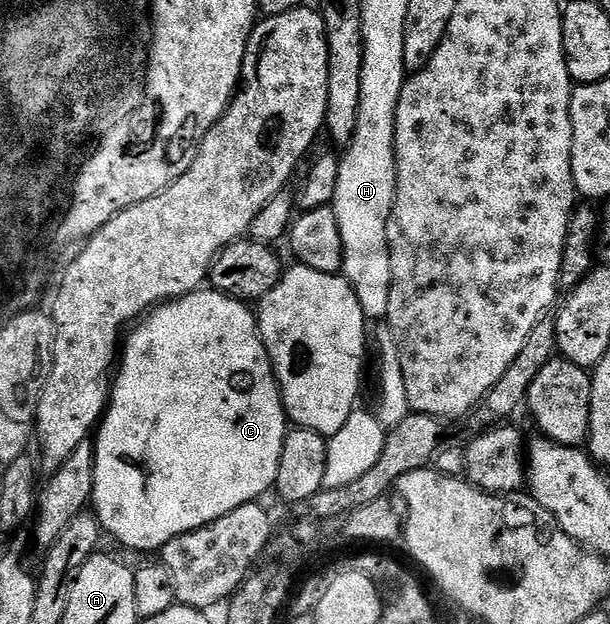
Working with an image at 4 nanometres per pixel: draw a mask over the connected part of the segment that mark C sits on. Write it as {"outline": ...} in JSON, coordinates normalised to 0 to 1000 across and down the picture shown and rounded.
{"outline":[[[351,463],[313,466],[293,479],[277,479],[272,486],[248,494],[207,532],[198,550],[198,567],[192,575],[192,599],[179,625],[175,657],[169,660],[159,684],[162,699],[152,704],[156,718],[156,776],[149,790],[152,824],[162,832],[177,859],[184,857],[202,877],[215,883],[259,885],[284,861],[310,854],[369,829],[382,816],[403,806],[430,801],[431,792],[451,779],[456,742],[461,739],[464,713],[474,689],[470,659],[464,654],[464,638],[451,593],[441,579],[441,566],[425,537],[425,513],[403,484]]]}

